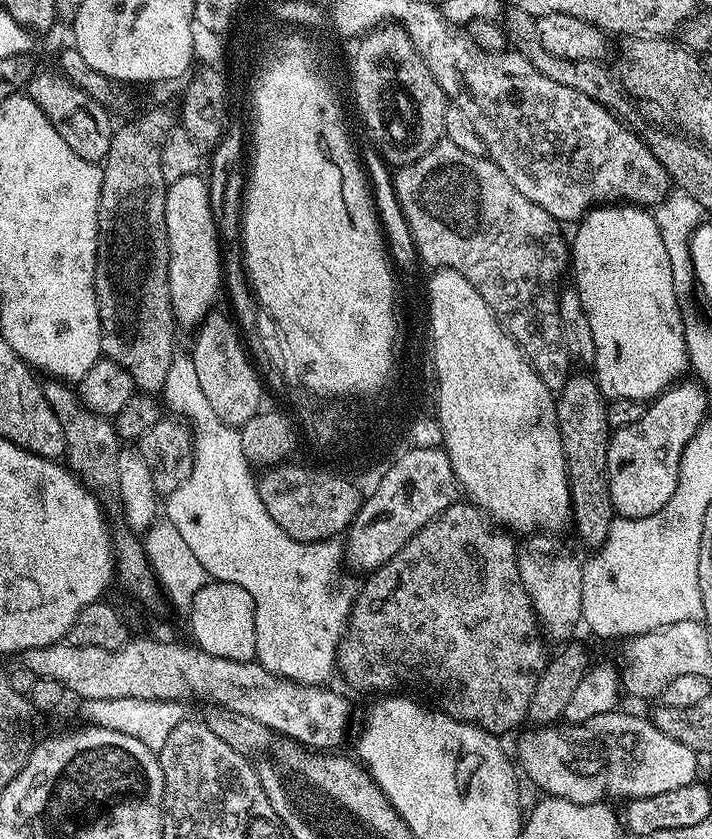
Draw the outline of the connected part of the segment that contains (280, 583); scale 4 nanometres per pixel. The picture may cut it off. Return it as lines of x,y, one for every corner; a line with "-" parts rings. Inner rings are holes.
187,351
172,353
170,370
166,370
166,382
162,389
162,404
167,411
168,408
172,411
169,413
186,418
194,437
194,466
190,470
190,478
186,478
186,482
182,482
182,486
178,486
178,490
166,498
166,519
174,522
186,546
190,546
213,581
242,586
242,590
250,594
254,602
258,663
275,676
293,680
295,684
327,685
332,672
334,676
338,668
336,651
340,649
340,637
348,626
348,616
354,603
353,577
344,576
346,561
343,543
336,538
318,542
295,540
286,534
286,530
282,530
282,526
278,526
278,522
274,522
274,518
270,518
270,514
266,514
266,506
262,506
258,484
254,479
253,465
249,464
242,450
240,433
233,425
222,422
218,414
214,414

